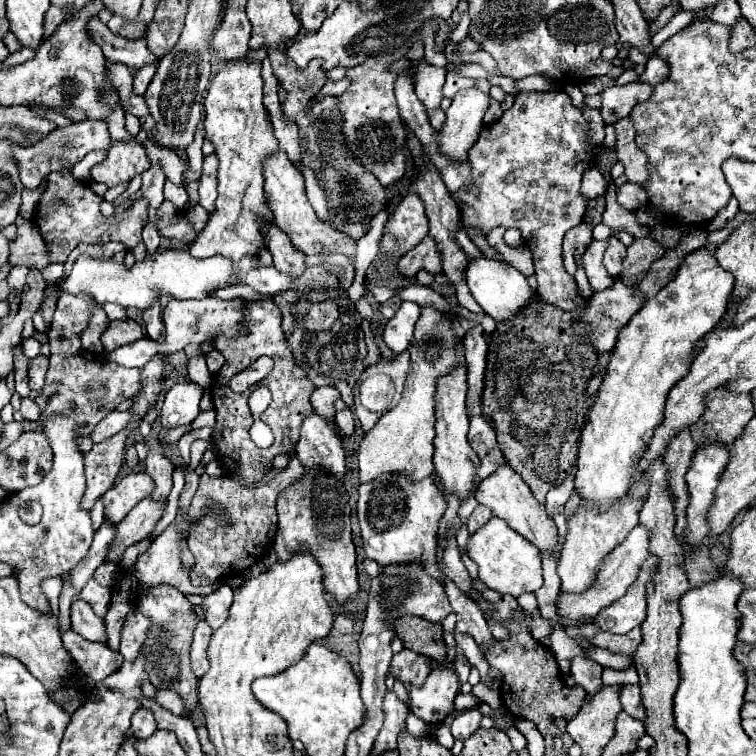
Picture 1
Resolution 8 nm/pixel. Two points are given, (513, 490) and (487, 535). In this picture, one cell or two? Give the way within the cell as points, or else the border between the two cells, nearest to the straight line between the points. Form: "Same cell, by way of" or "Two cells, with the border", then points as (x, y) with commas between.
Two cells, with the border (495, 515), (504, 520), (512, 530), (518, 532), (520, 536), (523, 536), (528, 542), (531, 542), (538, 548), (541, 555)

